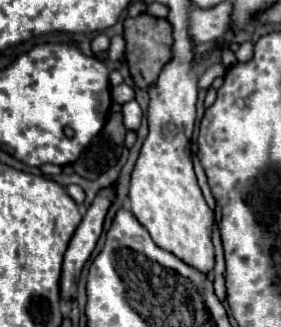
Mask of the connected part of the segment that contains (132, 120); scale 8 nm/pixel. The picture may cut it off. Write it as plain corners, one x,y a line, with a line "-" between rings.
133,99
133,101
127,101
123,105
123,121
125,121
125,127
127,129
139,129
139,123
141,123
141,107
139,103

